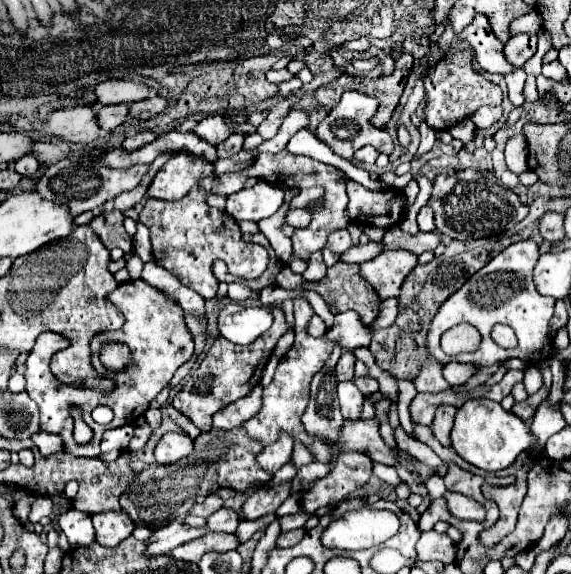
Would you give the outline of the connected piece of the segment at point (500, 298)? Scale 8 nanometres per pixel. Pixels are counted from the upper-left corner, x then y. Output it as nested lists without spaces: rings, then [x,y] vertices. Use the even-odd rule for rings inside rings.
[[[518,241],[514,245],[510,245],[508,249],[504,249],[502,253],[498,253],[488,265],[484,265],[480,271],[476,271],[476,275],[472,275],[472,279],[468,279],[468,283],[464,283],[460,287],[460,291],[456,291],[454,295],[450,295],[436,311],[434,319],[428,325],[428,355],[434,357],[438,363],[446,365],[450,361],[458,361],[458,363],[472,363],[476,367],[484,367],[484,365],[494,365],[496,361],[502,359],[522,359],[528,365],[536,365],[538,361],[544,361],[552,355],[552,333],[550,333],[550,319],[554,313],[554,299],[550,297],[542,297],[534,283],[532,283],[532,269],[538,261],[538,245],[534,241]],[[440,323],[450,323],[448,327],[454,327],[458,323],[470,323],[476,325],[476,329],[482,335],[482,343],[474,353],[462,353],[456,357],[446,355],[440,349],[440,337],[442,337],[442,327]],[[502,323],[502,325],[510,325],[518,337],[518,347],[516,349],[500,349],[492,339],[490,339],[490,331],[492,325]]]

